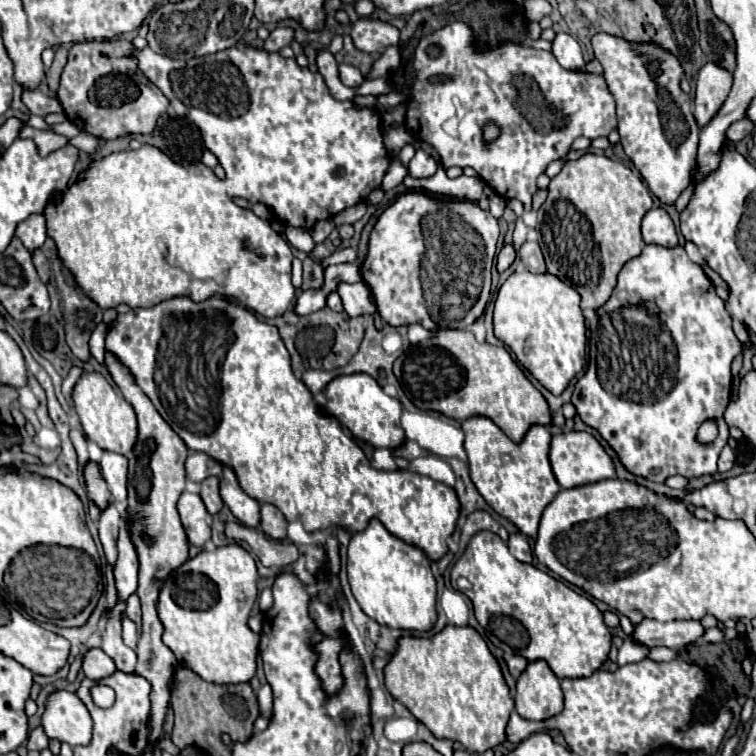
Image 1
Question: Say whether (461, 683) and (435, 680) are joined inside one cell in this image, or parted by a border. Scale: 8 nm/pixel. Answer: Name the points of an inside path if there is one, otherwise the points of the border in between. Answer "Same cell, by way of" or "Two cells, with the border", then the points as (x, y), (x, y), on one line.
Same cell, by way of (448, 677)

